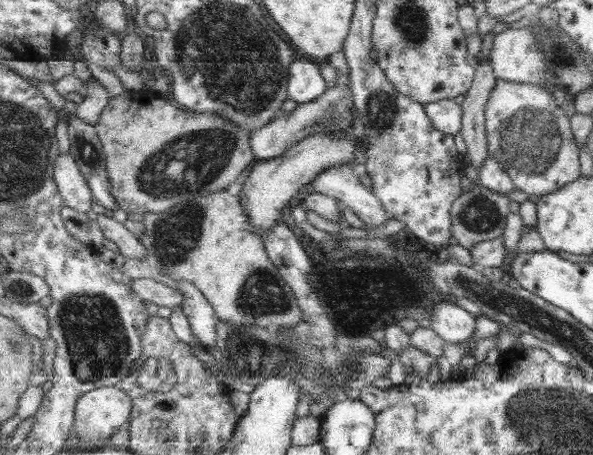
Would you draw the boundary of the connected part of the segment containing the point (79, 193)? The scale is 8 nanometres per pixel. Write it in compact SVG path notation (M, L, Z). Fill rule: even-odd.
M62 153L54 165L54 180L65 205L92 215L92 203L95 203L93 192L82 175L81 168L74 156Z

